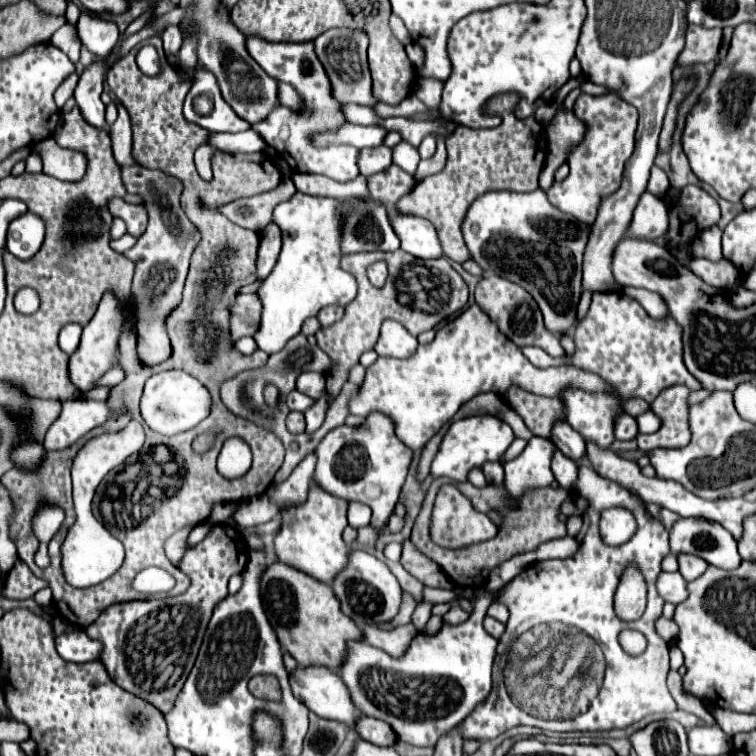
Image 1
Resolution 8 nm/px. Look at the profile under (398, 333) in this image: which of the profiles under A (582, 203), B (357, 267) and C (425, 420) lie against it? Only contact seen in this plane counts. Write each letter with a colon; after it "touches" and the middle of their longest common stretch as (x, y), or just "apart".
A: apart
B: touches (405, 328)
C: touches (400, 358)

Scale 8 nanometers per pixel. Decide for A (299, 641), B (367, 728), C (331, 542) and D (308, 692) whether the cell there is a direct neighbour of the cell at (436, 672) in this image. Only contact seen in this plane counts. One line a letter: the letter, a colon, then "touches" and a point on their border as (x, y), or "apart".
A: touches (346, 650)
B: touches (382, 721)
C: apart
D: touches (348, 692)

